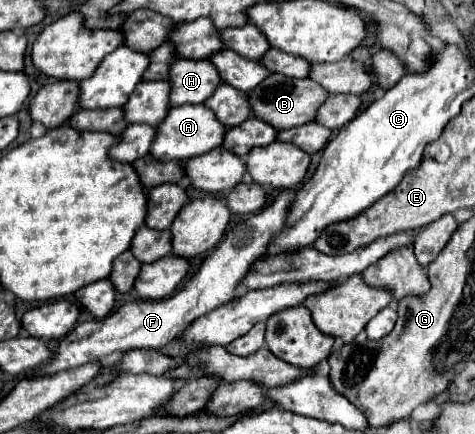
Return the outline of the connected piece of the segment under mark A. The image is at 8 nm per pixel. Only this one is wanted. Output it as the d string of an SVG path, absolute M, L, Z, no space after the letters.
M181 105L169 109L167 117L157 125L155 139L151 141L149 155L157 161L185 161L189 157L203 155L221 145L225 133L225 125L221 125L213 111L203 105Z

